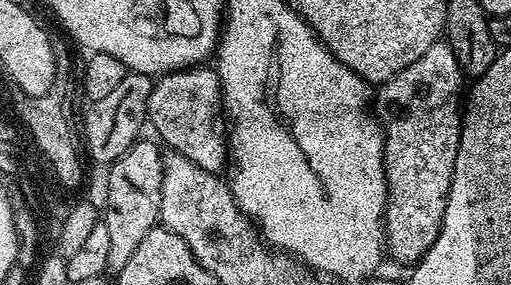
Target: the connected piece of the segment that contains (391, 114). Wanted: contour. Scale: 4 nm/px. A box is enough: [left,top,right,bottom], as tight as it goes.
[374,39,466,263]

